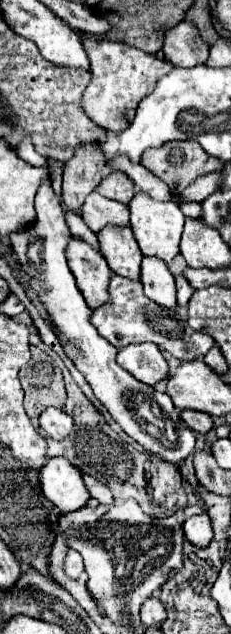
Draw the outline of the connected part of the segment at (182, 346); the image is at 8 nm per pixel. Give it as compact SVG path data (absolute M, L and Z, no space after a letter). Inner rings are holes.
M115 275L109 283L109 303L105 303L103 307L93 311L91 323L117 349L121 349L125 345L133 345L133 343L151 341L181 361L203 359L205 353L215 345L213 337L205 335L201 331L193 331L187 325L187 321L179 319L177 311L161 309L161 305L155 305L153 301L149 301L145 297L143 285L139 281L131 281L131 279L119 277L119 275Z

